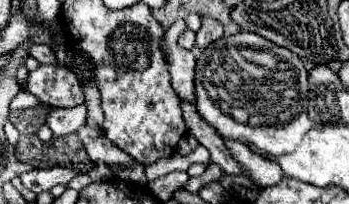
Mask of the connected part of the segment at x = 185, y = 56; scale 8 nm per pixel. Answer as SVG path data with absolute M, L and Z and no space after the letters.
M177 20L167 30L167 60L169 60L169 72L171 72L171 84L181 100L189 100L195 104L195 66L197 56L193 50L183 50L177 44L177 38L187 30L185 20Z

